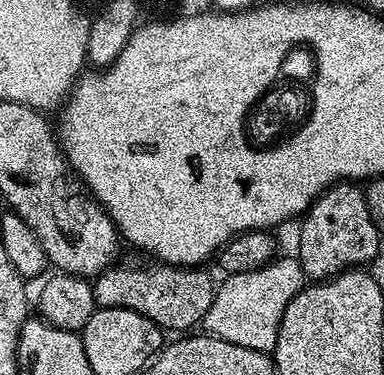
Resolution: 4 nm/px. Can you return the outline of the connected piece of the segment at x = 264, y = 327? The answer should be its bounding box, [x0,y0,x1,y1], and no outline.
[202,256,307,353]

